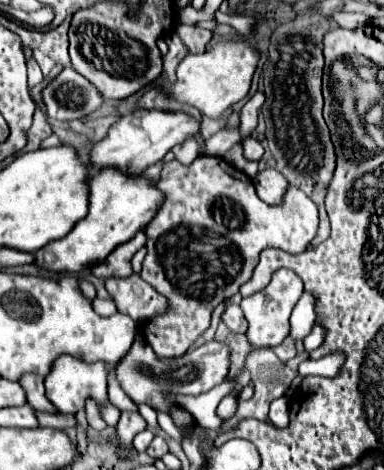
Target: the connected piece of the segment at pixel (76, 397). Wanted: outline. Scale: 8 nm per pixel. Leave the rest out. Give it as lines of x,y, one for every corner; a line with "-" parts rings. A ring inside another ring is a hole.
59,356
53,366
51,372
45,376
45,388
47,388
47,398
53,402
53,406
61,412
61,414
77,414
81,408
85,408
85,400
93,398
99,404
99,412
101,418
109,424
116,426
120,418
121,412
109,400
107,396
107,366
105,362
95,362
95,364
87,364
75,356

